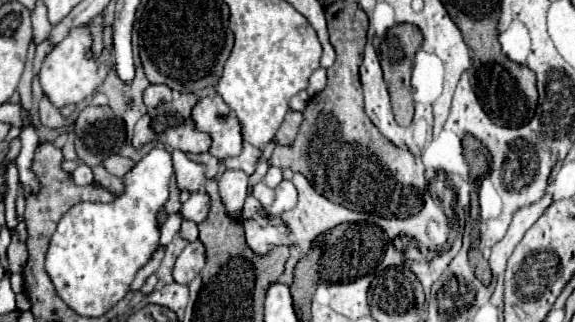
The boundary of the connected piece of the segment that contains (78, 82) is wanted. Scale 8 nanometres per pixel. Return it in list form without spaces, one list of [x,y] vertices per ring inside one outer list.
[[[77,27],[77,29],[71,29],[69,37],[63,39],[57,47],[53,47],[51,53],[45,57],[41,73],[39,73],[39,81],[41,81],[43,95],[55,107],[63,107],[63,105],[69,105],[69,103],[79,103],[87,95],[93,95],[95,89],[103,83],[103,79],[107,75],[107,69],[109,69],[109,55],[107,55],[107,51],[103,51],[103,55],[99,59],[87,59],[85,57],[87,49],[91,49],[89,27]]]

